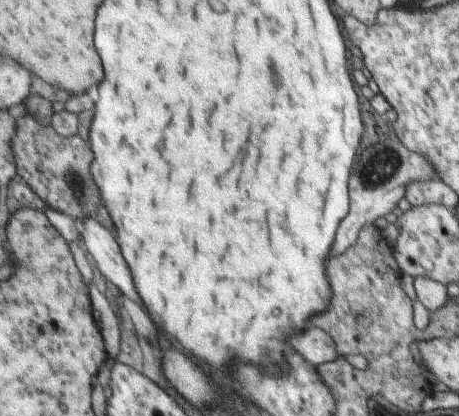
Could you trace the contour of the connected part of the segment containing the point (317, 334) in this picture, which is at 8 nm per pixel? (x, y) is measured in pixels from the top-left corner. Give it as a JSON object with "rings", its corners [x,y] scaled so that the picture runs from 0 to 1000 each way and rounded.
{"rings":[[[669,786],[656,810],[634,810],[630,825],[647,849],[656,849],[656,858],[673,858],[678,877],[693,880],[730,863],[730,829],[719,805],[699,788]]]}

